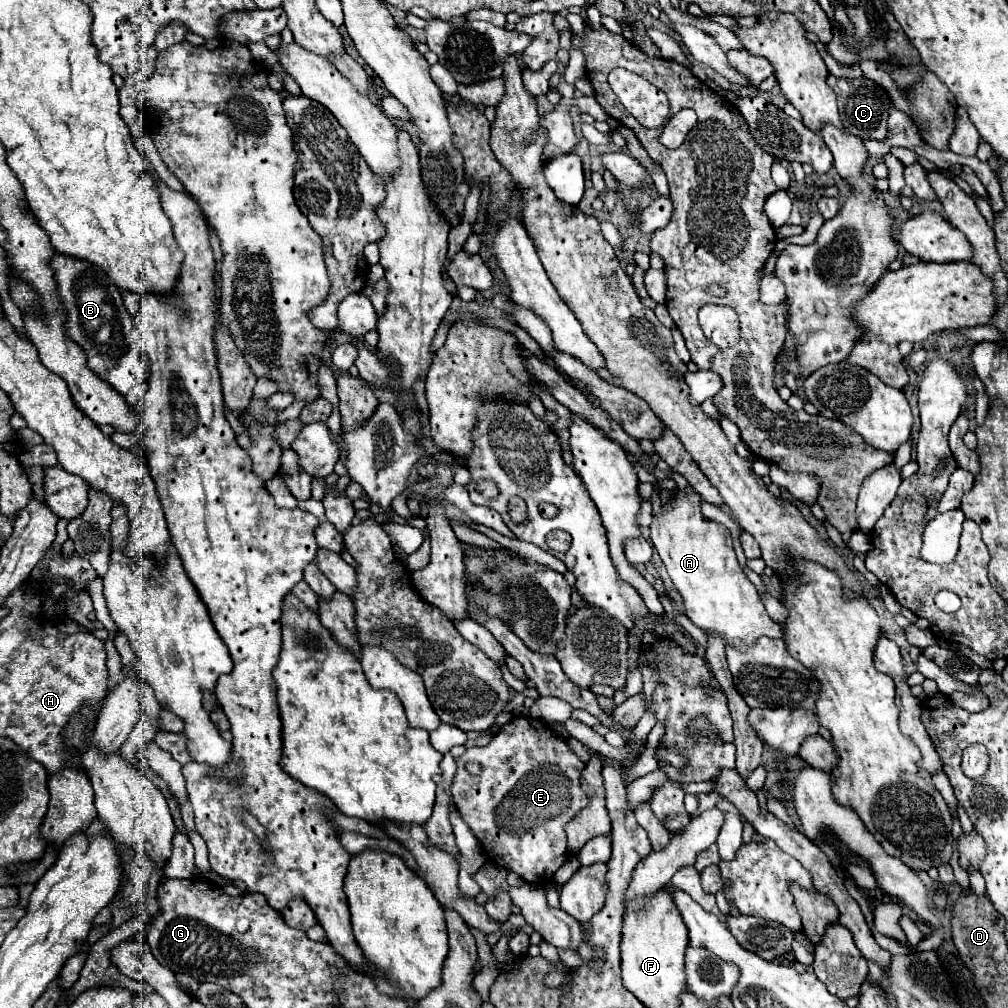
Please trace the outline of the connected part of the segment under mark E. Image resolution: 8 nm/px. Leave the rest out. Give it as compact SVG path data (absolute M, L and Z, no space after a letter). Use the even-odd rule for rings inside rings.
M514 716L498 730L498 734L494 734L488 746L468 748L460 758L456 758L456 766L458 770L452 784L456 808L460 810L460 814L464 814L468 826L472 826L472 832L480 840L490 862L520 874L532 886L552 884L556 870L570 858L564 826L590 802L590 796L580 786L580 776L586 768L586 762L582 762L572 752L566 740L554 736L554 732L540 720L532 716ZM468 760L480 762L482 774L470 776L468 772L464 772L464 764Z

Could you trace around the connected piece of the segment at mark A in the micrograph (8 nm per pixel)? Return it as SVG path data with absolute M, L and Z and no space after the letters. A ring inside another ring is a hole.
M676 490L676 498L654 518L650 538L682 596L686 616L700 630L720 636L726 646L738 652L746 652L746 646L752 646L760 636L782 636L780 624L768 616L754 584L742 572L728 528L702 516L700 496L694 490Z

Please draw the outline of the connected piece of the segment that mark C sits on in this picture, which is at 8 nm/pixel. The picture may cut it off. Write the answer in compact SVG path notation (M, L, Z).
M828 76L828 86L836 92L838 96L838 110L842 116L842 124L844 128L866 140L878 140L884 142L888 136L888 110L890 110L890 96L888 92L884 92L876 82L868 80L868 78L856 78L856 80L848 80L848 78L836 78L836 76Z

